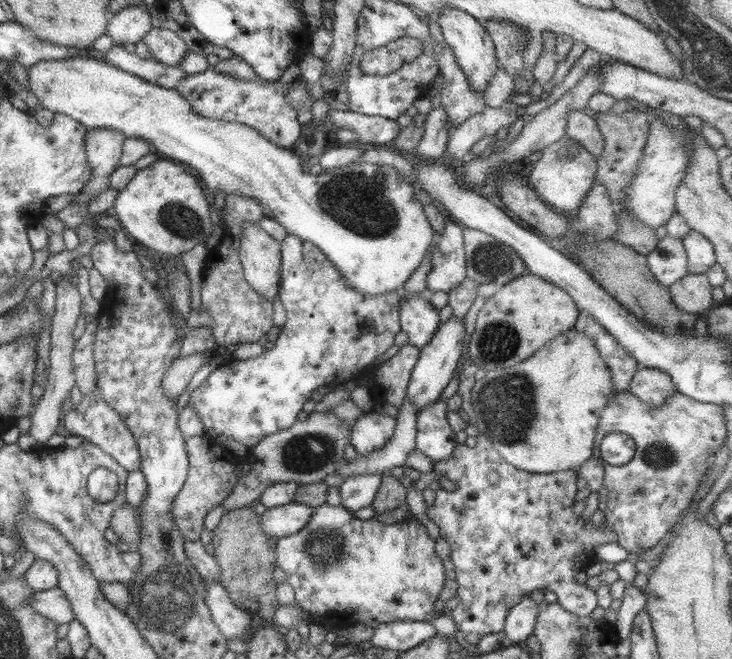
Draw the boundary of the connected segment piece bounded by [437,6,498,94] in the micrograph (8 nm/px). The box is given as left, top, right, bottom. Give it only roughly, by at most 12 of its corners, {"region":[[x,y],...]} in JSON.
{"region":[[440,8],[444,42],[469,88],[483,94],[498,67],[478,19]]}

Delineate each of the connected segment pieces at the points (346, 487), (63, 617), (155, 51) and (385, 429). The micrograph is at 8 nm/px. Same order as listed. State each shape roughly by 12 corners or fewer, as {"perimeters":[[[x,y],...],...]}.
{"perimeters":[[[380,474],[345,478],[340,502],[351,512],[370,506]],[[57,586],[33,591],[26,604],[55,624],[73,618]],[[151,27],[142,38],[152,58],[178,66],[186,44]],[[365,413],[351,423],[348,442],[358,456],[385,444],[395,423]]]}

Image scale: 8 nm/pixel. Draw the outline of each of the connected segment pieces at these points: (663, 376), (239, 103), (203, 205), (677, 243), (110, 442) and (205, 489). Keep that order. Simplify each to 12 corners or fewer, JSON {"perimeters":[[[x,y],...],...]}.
{"perimeters":[[[640,367],[627,390],[651,406],[676,393],[666,372]],[[209,67],[174,89],[205,118],[238,122],[292,148],[288,86]],[[139,169],[111,214],[146,253],[179,259],[211,235],[192,171]],[[663,236],[645,258],[668,287],[688,274],[679,238]],[[97,388],[62,416],[71,435],[98,446],[127,474],[140,452]],[[209,436],[184,439],[188,472],[168,508],[185,541],[237,482]]]}

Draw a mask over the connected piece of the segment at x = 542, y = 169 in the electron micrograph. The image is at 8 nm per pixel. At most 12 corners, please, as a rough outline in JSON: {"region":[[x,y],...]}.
{"region":[[562,136],[530,165],[529,187],[574,215],[595,184],[596,159]]}

